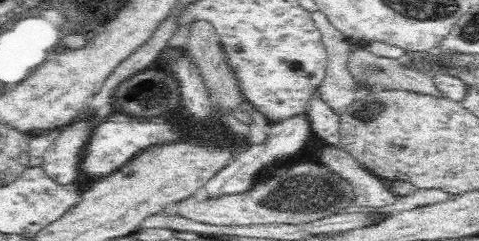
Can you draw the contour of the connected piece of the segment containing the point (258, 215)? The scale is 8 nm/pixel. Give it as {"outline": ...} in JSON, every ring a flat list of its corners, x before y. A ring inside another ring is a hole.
{"outline":[[311,162,288,165,288,174,283,176,273,176,267,182,258,183,252,186,250,190,240,194,221,194,218,196,208,195,208,198,196,198,196,194,191,194,182,200,179,200,168,212,174,213,196,222,213,225,237,225,237,224,289,224,297,225,308,221,313,221,324,216,331,216,335,213,341,213,350,206,352,188,346,182,337,181,335,174,331,171,325,171,323,165]]}

